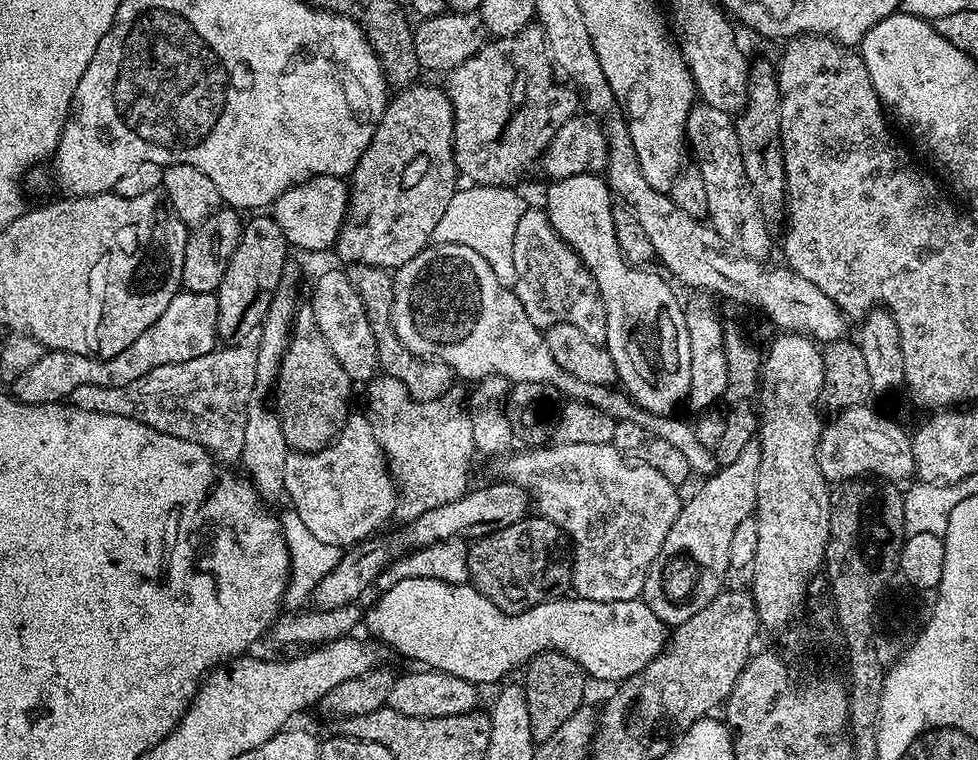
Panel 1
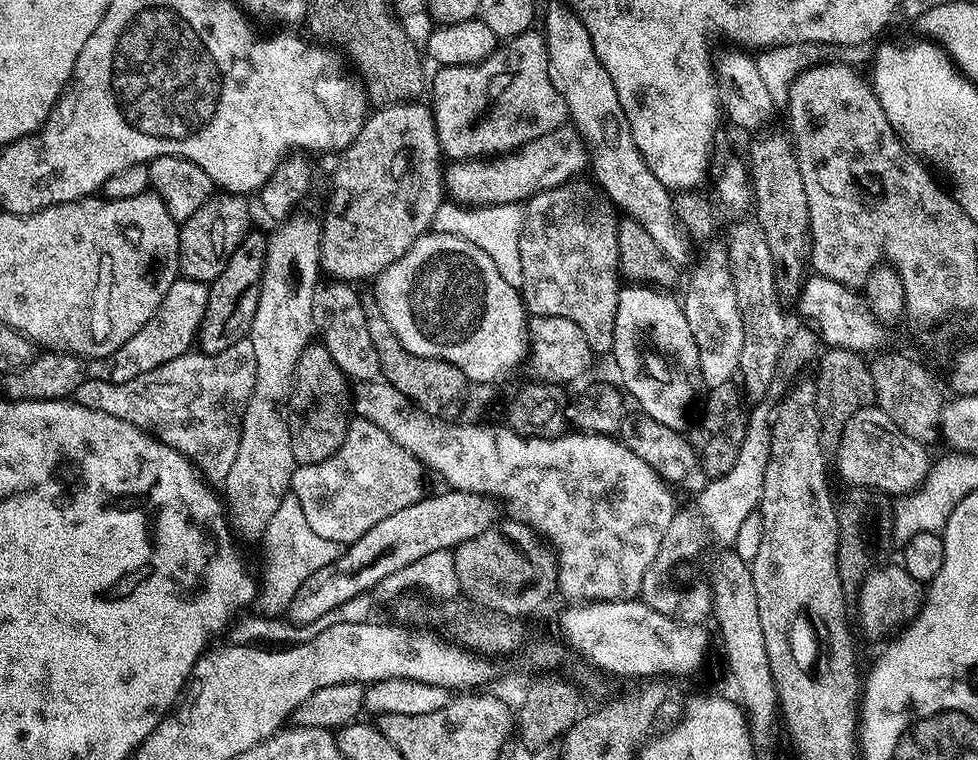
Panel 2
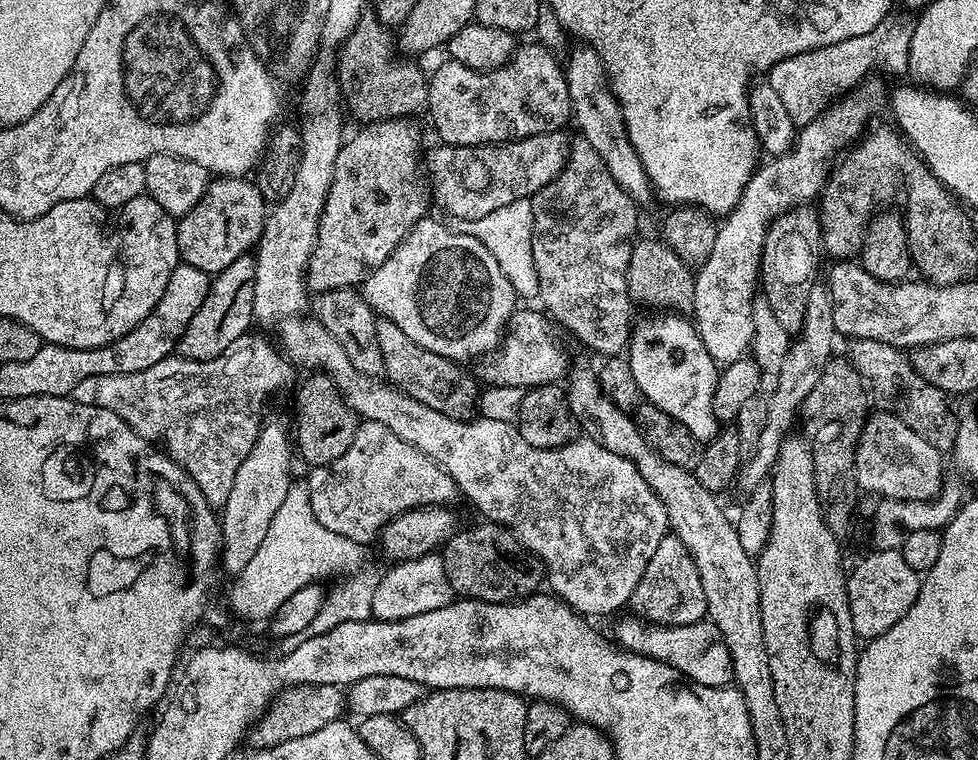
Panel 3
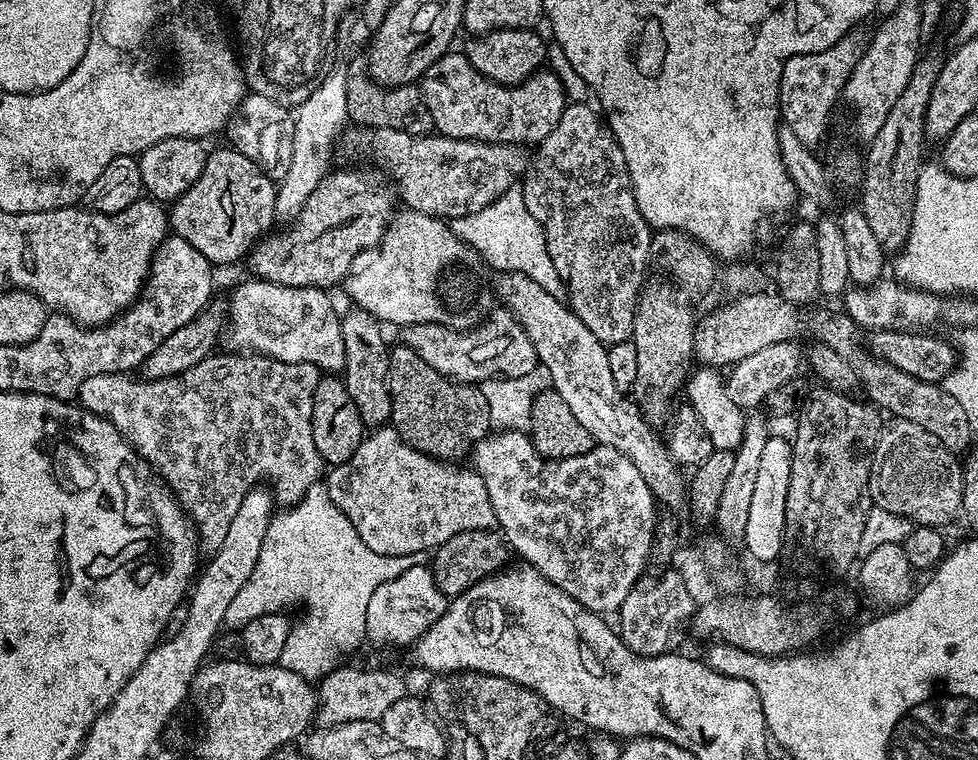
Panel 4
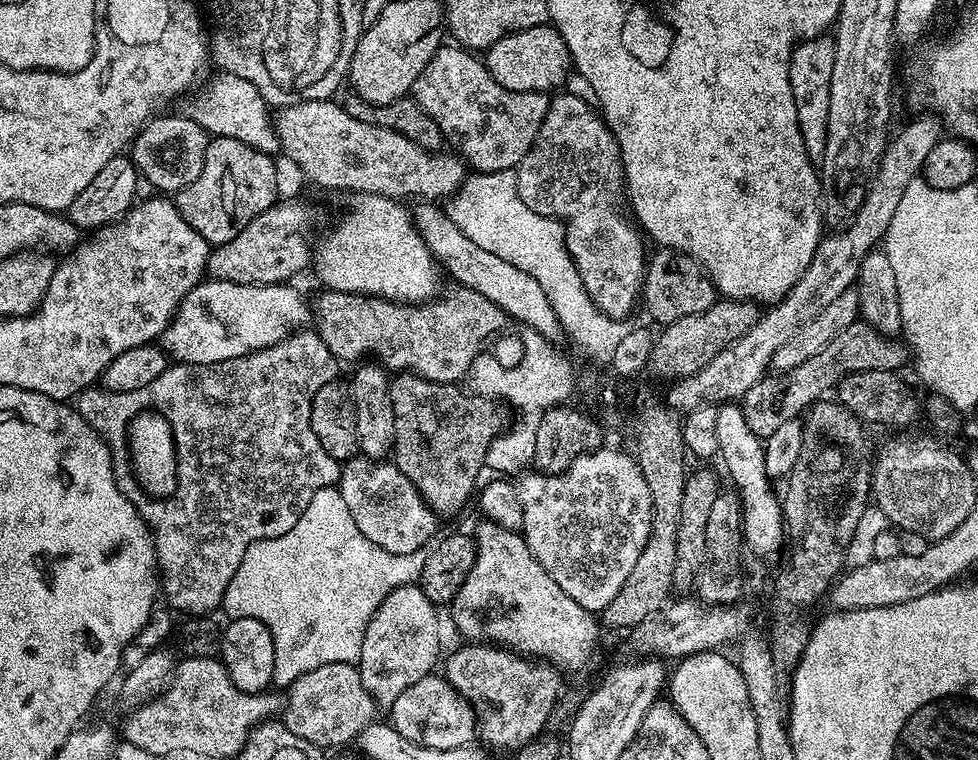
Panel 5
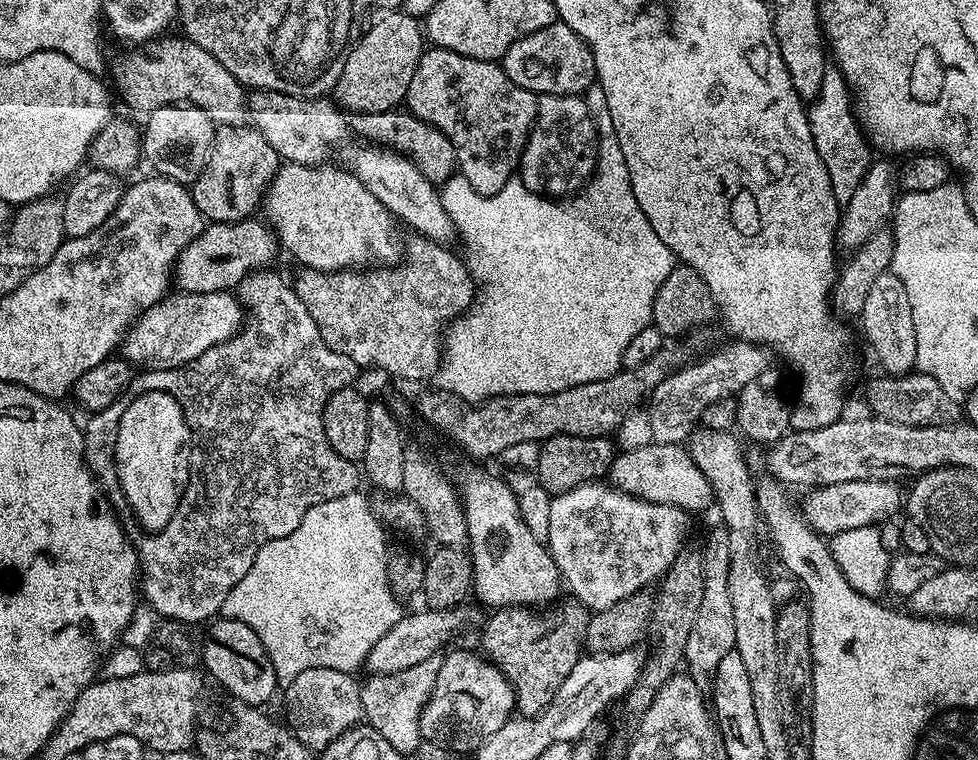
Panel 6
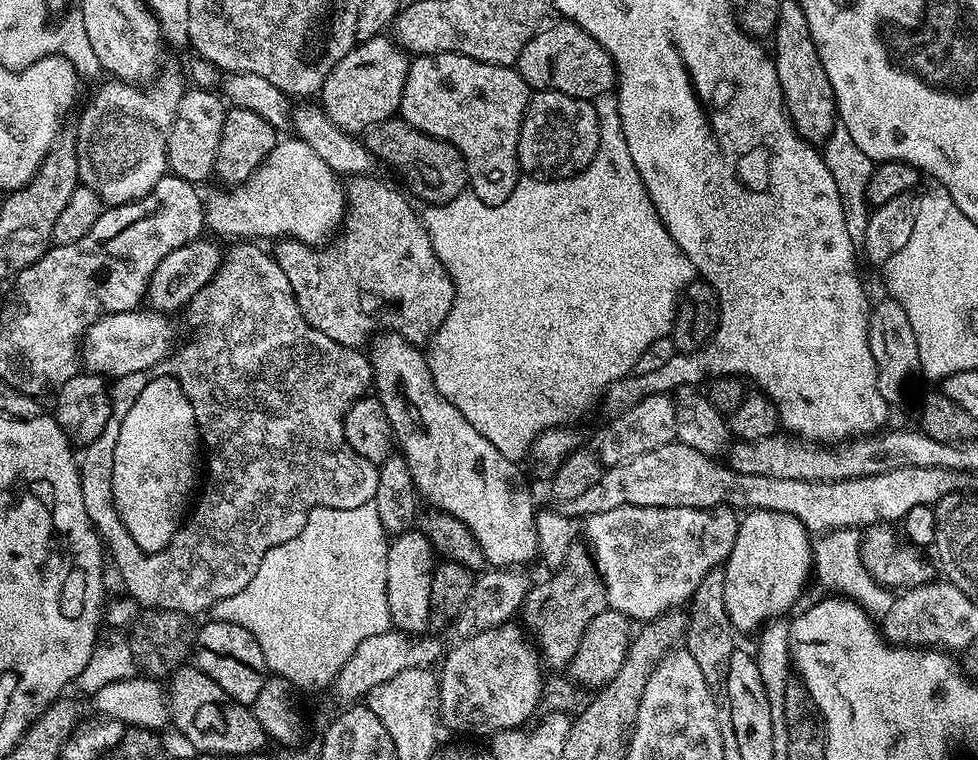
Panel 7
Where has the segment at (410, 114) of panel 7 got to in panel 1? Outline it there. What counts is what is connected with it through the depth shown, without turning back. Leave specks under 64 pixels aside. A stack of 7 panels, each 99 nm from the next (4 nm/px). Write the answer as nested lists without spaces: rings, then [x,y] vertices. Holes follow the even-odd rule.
[[[533,22],[527,28],[518,30],[518,34],[513,36],[501,36],[492,38],[485,43],[482,50],[478,50],[478,54],[474,58],[470,58],[466,62],[462,62],[462,66],[458,66],[453,72],[447,73],[446,91],[448,100],[452,104],[452,157],[456,159],[456,171],[461,177],[469,176],[473,185],[479,186],[488,184],[491,188],[503,188],[511,185],[512,180],[516,180],[528,167],[535,165],[540,157],[544,155],[544,151],[550,146],[550,142],[554,138],[554,134],[558,134],[558,130],[562,130],[562,126],[566,126],[568,119],[574,115],[578,108],[578,100],[572,97],[574,95],[571,87],[565,86],[556,79],[553,72],[552,61],[549,60],[547,42],[544,40],[544,31],[540,25]]]

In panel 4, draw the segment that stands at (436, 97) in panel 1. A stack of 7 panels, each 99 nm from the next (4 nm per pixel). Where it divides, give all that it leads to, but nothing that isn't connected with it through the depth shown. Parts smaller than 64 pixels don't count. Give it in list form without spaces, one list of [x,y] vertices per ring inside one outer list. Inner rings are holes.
[[[372,166],[340,168],[329,171],[318,182],[318,190],[310,194],[300,215],[287,225],[285,232],[273,231],[265,235],[250,253],[253,277],[269,280],[272,284],[294,286],[295,288],[322,288],[332,290],[336,283],[343,281],[353,271],[352,263],[359,252],[375,249],[384,239],[388,224],[398,211],[398,197],[395,187],[385,173]]]

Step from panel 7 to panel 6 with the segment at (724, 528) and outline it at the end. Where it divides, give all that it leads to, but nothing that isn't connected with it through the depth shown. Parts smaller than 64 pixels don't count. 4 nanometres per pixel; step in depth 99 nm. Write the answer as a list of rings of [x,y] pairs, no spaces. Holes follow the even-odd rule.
[[[608,482],[579,484],[568,492],[553,495],[548,505],[550,506],[550,522],[546,533],[548,553],[552,555],[567,591],[569,588],[572,591],[569,593],[592,612],[606,610],[614,606],[614,602],[622,602],[622,598],[633,596],[645,586],[655,585],[668,573],[668,568],[685,547],[684,539],[688,536],[689,513],[665,504],[646,502],[628,492],[618,492]]]

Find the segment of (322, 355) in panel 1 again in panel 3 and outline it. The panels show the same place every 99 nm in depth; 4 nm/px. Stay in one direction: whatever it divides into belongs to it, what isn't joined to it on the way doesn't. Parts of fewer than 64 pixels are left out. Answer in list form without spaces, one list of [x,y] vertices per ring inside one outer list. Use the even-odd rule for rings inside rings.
[[[308,374],[296,392],[296,432],[294,428],[294,448],[308,466],[319,466],[342,458],[354,442],[358,417],[352,411],[347,399],[327,374]]]

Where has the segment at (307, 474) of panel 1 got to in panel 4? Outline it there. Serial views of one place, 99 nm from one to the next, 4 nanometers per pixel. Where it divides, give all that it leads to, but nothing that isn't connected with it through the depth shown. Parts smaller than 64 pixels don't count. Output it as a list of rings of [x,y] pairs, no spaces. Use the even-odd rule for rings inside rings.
[[[385,426],[369,431],[358,450],[350,454],[350,458],[335,465],[327,473],[326,483],[334,506],[338,506],[338,510],[342,510],[346,518],[350,518],[362,542],[366,542],[366,546],[370,546],[374,554],[419,557],[420,552],[431,553],[440,548],[442,542],[454,538],[454,534],[462,534],[466,530],[497,527],[494,506],[490,506],[490,494],[482,478],[471,467],[460,467],[464,466],[436,460],[433,456],[418,451],[406,443],[396,433],[395,428]]]

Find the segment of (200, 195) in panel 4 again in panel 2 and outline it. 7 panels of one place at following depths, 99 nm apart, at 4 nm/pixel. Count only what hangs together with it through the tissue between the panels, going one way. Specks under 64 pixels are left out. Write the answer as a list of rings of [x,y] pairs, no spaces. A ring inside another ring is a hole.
[[[216,194],[207,200],[202,210],[190,214],[190,218],[180,224],[180,276],[186,280],[197,280],[211,285],[213,280],[226,270],[230,254],[250,231],[248,224],[248,204],[240,194]]]

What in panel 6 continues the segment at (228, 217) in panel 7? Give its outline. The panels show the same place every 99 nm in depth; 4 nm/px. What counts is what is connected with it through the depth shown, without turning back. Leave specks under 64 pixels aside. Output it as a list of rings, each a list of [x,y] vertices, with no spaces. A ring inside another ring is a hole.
[[[285,163],[276,171],[276,177],[264,193],[262,216],[275,232],[279,247],[283,251],[285,248],[297,260],[297,265],[319,272],[360,270],[365,265],[391,266],[397,263],[402,256],[402,240],[396,237],[397,221],[351,172],[343,167],[328,167]]]

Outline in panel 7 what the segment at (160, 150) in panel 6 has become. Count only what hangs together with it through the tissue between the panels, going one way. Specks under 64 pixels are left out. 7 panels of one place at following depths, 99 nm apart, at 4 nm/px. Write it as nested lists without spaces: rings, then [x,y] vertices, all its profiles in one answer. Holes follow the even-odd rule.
[[[192,86],[182,94],[178,110],[172,117],[172,126],[168,129],[166,158],[171,175],[193,182],[201,182],[213,175],[225,111],[225,101],[215,91]]]

